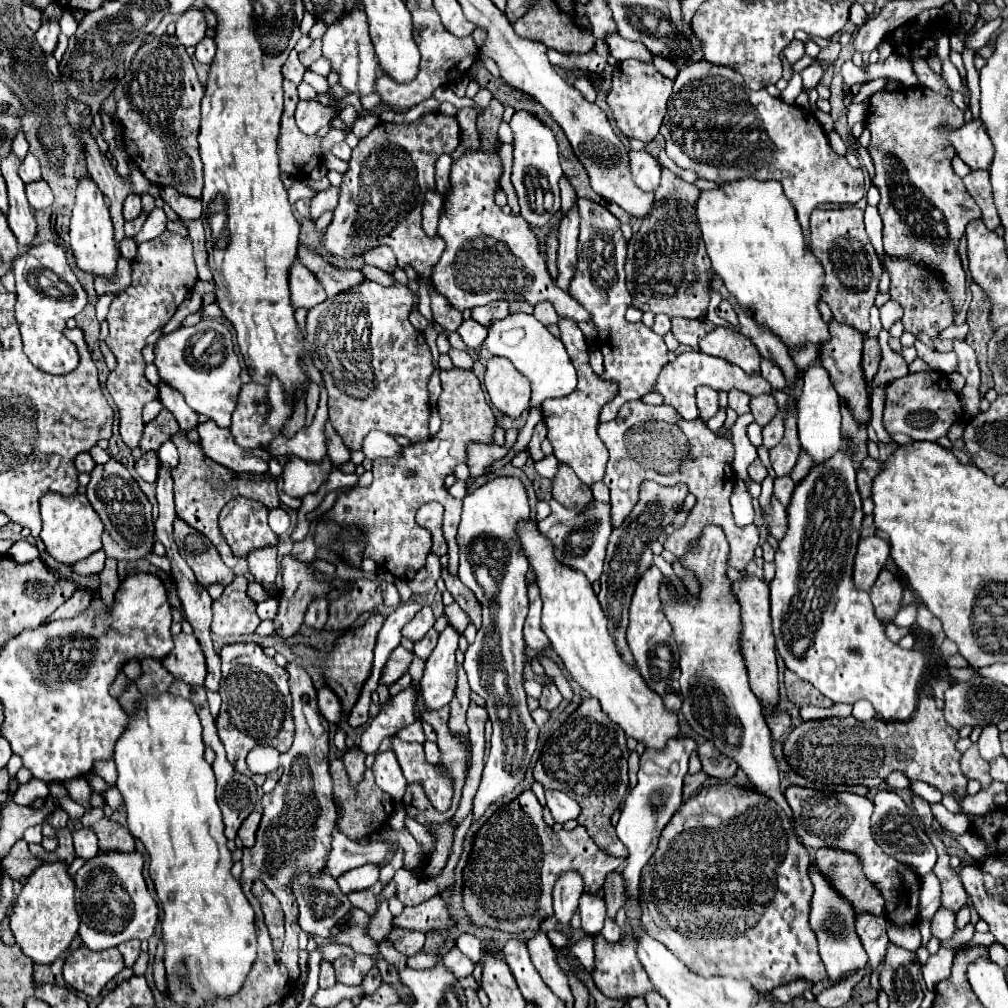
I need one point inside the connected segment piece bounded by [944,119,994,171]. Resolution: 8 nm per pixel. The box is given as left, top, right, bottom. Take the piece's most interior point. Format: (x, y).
(972, 144)

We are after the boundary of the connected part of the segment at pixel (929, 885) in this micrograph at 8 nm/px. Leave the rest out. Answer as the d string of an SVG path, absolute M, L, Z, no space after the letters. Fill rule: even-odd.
M928 873L922 877L922 889L920 889L920 919L926 921L932 919L934 913L940 909L940 881L934 873Z

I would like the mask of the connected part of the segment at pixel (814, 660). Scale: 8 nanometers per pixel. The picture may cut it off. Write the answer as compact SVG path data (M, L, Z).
M840 449L834 457L814 465L810 473L796 483L786 513L788 529L776 551L776 577L770 581L772 627L780 657L792 673L812 683L834 703L856 703L858 699L866 699L880 719L906 721L916 709L918 689L928 669L928 659L921 650L900 649L886 637L884 625L874 615L868 593L856 589L852 581L864 513L856 487L856 467L846 449Z

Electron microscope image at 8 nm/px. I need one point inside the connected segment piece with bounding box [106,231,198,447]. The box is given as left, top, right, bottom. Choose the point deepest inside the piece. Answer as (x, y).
(163, 272)

